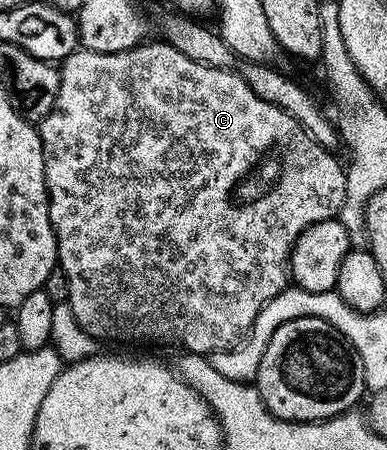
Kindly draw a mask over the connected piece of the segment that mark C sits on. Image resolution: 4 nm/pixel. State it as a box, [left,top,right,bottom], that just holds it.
[38,40,346,347]

